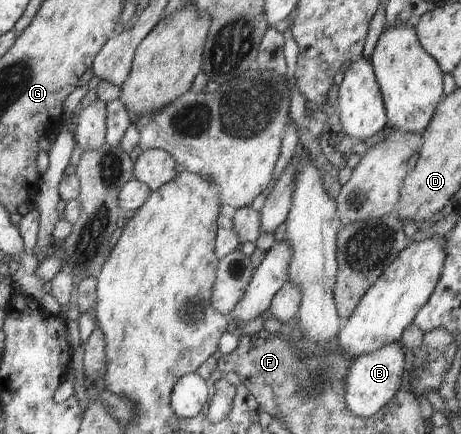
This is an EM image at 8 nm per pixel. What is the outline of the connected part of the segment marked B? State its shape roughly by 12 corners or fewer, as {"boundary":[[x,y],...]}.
{"boundary":[[393,342],[357,356],[346,375],[347,407],[360,418],[401,387],[404,351]]}

